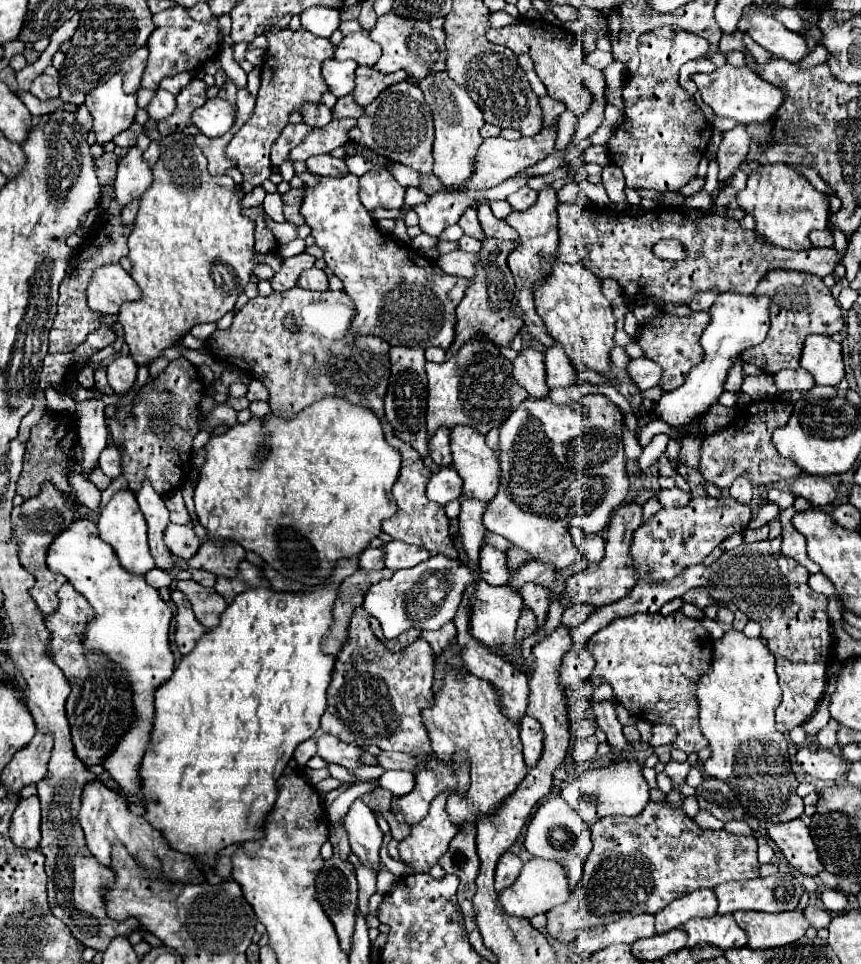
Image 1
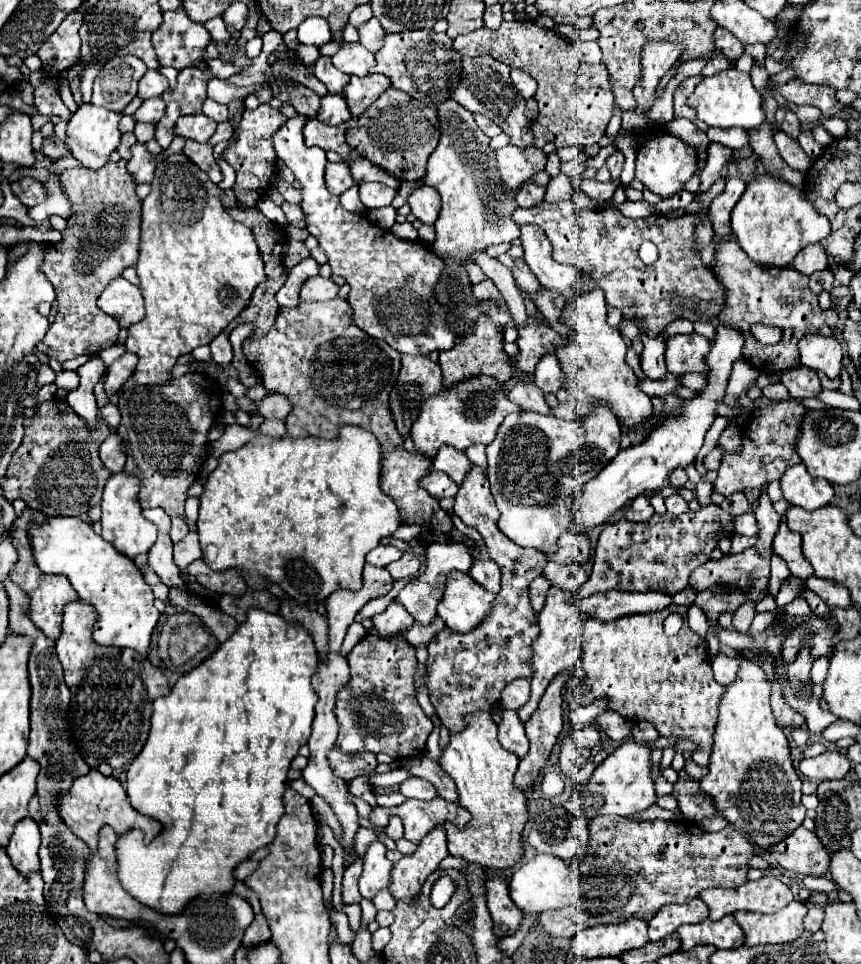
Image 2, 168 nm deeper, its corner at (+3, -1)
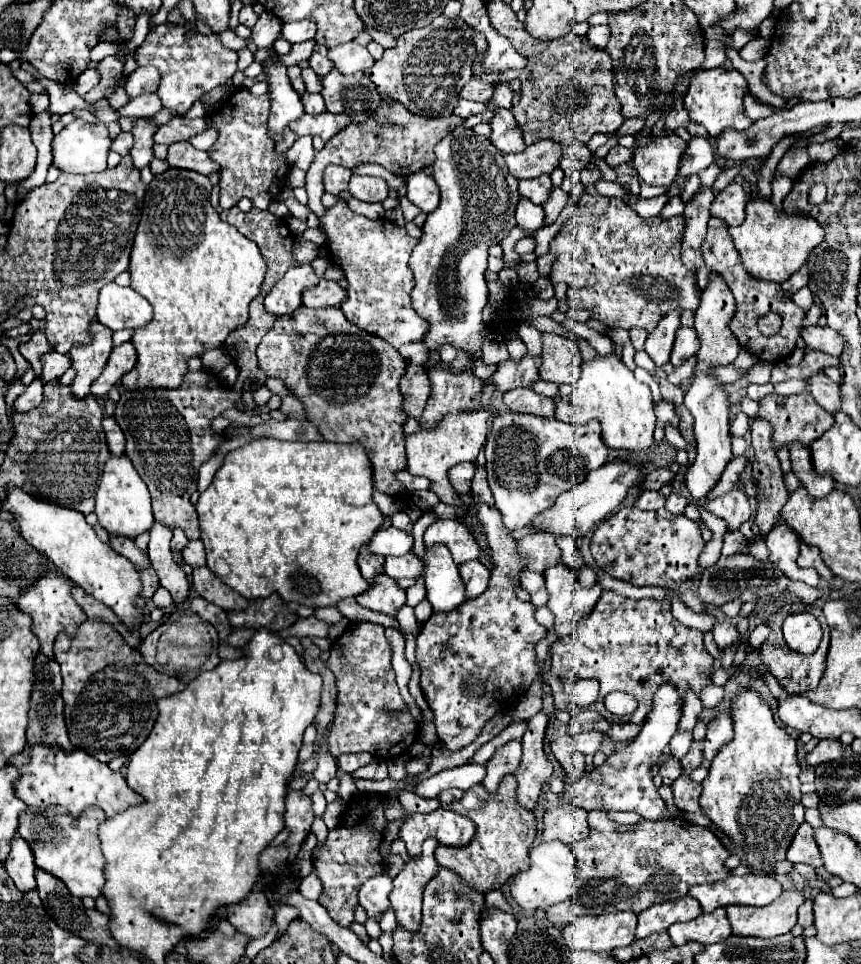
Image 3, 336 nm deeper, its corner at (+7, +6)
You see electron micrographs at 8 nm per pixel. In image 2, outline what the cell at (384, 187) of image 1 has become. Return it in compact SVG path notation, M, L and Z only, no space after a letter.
M362 182L360 184L360 200L370 210L390 206L394 196L396 196L396 192L380 182Z

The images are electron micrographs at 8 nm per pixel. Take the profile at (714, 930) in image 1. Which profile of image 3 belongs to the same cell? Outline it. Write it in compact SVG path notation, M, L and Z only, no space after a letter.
M718 907L712 913L702 913L700 917L686 921L686 923L674 923L668 929L672 945L684 945L688 941L696 941L702 945L724 941L732 933L726 911Z

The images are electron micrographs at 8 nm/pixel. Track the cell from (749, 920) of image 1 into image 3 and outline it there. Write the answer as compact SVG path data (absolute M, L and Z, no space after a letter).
M786 889L776 901L766 907L744 907L728 905L726 915L734 935L750 937L776 937L790 933L796 925L798 907L804 903L802 891Z

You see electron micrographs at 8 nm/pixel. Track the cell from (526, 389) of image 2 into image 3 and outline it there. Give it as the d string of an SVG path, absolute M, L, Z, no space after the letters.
M524 387L504 393L504 403L510 411L538 415L538 417L554 417L554 409L556 409L554 399L542 397L532 389L524 389Z

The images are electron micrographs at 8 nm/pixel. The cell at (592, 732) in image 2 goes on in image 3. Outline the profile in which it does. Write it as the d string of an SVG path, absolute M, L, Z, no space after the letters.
M590 731L590 733L580 733L574 741L576 741L576 749L584 755L594 755L596 751L600 751L604 733L600 731Z

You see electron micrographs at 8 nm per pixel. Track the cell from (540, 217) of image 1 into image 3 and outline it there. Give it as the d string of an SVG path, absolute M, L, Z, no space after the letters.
M526 355L518 363L506 361L496 369L496 373L486 383L494 385L494 389L500 393L506 393L518 387L532 387L540 379L538 377L540 363L542 363L542 357L530 357L530 355Z

